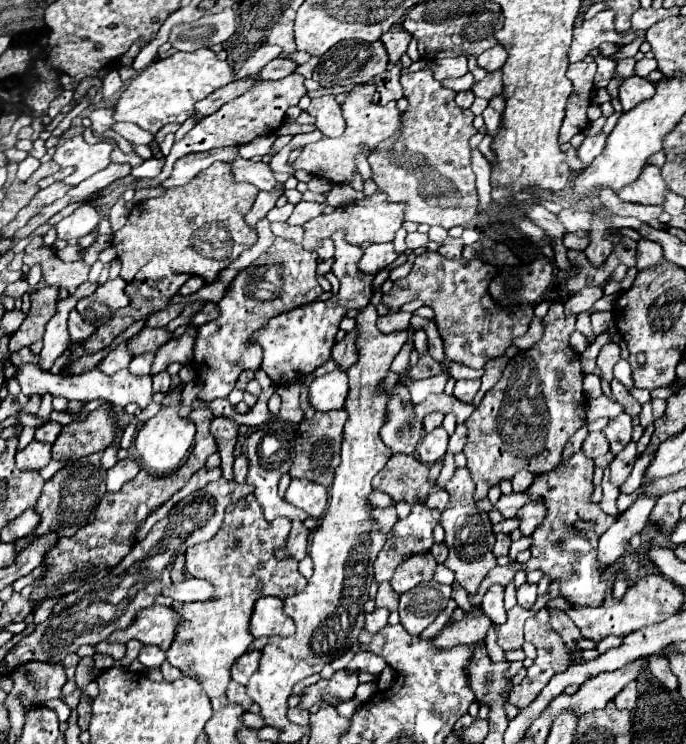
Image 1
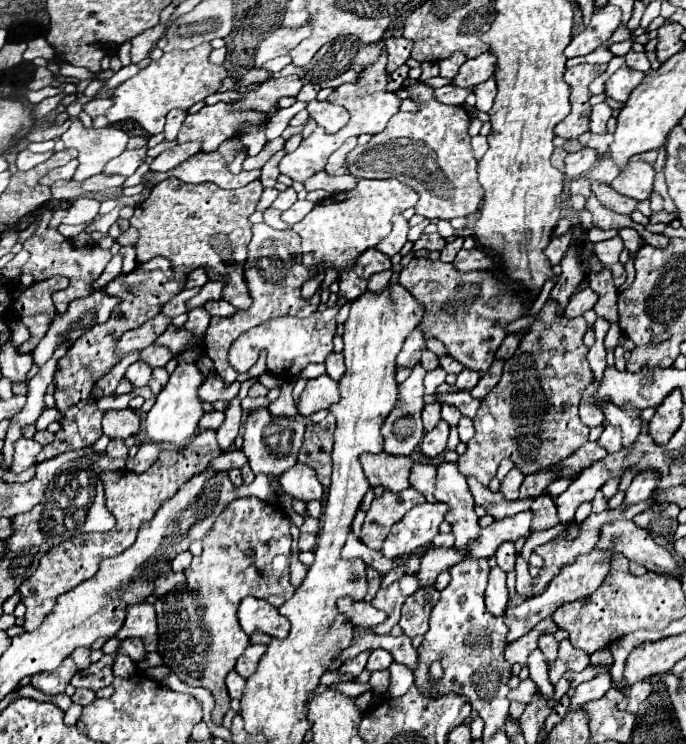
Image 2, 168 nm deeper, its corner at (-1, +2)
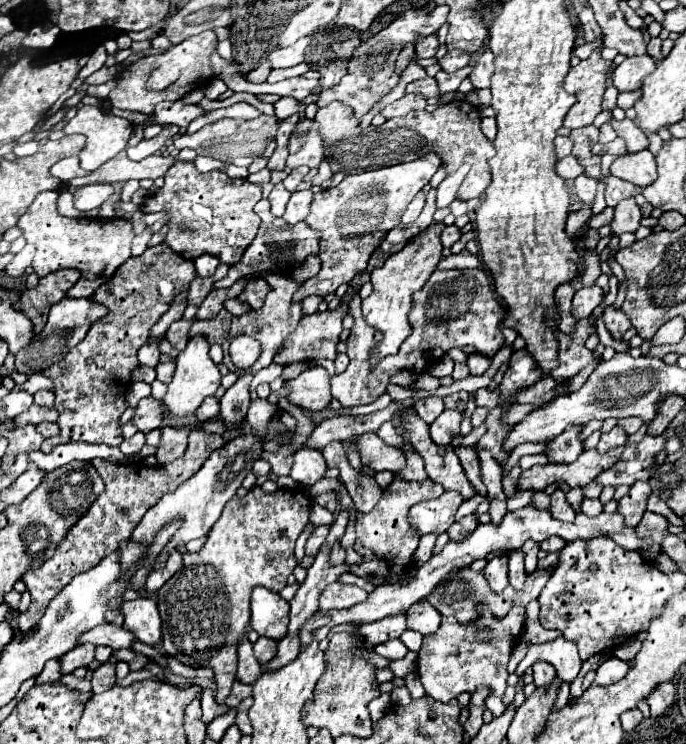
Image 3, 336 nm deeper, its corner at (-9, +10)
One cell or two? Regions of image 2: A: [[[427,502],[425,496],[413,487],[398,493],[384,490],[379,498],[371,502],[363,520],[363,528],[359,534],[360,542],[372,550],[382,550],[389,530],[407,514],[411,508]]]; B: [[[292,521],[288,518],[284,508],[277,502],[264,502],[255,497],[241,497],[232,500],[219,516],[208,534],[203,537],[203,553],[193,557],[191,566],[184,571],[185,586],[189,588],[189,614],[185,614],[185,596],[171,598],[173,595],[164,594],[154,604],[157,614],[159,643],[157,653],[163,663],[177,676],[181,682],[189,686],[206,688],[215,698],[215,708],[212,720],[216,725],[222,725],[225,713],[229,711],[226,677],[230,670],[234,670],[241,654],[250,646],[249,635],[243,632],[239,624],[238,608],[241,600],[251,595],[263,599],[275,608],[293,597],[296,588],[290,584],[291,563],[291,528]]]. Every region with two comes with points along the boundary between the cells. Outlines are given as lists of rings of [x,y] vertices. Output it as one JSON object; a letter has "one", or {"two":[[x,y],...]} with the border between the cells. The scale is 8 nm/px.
{"A":"one","B":"one"}

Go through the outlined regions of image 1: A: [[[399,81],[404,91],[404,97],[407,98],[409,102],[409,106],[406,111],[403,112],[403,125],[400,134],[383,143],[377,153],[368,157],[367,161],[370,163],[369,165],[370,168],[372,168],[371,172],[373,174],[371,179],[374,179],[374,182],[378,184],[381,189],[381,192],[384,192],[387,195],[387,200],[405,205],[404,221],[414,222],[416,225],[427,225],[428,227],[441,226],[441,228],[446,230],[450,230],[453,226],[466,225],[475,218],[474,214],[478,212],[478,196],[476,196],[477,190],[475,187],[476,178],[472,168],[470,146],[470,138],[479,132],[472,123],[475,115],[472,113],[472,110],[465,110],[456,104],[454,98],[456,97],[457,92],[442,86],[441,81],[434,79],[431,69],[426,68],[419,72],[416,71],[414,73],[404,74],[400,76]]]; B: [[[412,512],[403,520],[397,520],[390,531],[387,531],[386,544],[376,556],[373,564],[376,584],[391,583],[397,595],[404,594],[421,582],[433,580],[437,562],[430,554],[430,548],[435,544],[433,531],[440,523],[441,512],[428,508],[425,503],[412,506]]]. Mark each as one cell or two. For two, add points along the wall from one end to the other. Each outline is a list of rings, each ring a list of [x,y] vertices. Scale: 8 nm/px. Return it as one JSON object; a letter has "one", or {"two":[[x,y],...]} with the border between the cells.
{"A":"one","B":{"two":[[429,553],[416,553],[408,557],[393,572],[391,582]]}}

